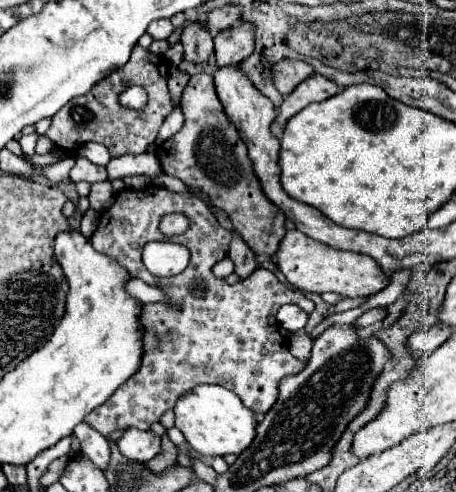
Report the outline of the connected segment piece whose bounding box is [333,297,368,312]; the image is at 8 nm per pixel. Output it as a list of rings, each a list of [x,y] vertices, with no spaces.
[[[358,297],[358,298],[343,298],[339,304],[335,304],[333,312],[343,312],[343,310],[349,310],[356,308],[368,300],[368,297]]]

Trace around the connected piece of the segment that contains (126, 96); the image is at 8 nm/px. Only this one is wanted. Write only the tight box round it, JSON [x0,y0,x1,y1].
[119,86,147,110]

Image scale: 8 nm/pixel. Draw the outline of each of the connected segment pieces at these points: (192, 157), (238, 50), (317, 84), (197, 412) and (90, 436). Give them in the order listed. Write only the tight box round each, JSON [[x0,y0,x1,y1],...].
[[157,72,287,256],[215,22,255,66],[277,74,339,126],[175,384,257,456],[73,422,109,470]]

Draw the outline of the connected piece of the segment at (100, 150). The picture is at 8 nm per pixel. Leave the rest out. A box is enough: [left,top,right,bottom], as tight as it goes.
[79,142,111,166]

